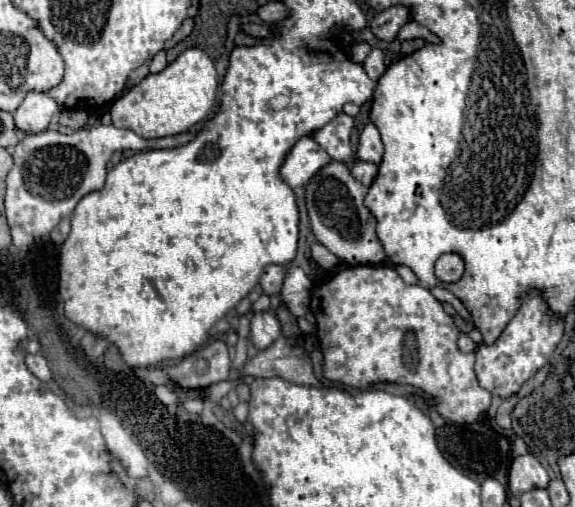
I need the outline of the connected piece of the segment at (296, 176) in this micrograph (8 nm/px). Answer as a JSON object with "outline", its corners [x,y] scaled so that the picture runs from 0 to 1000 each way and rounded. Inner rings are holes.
{"outline":[[[523,270],[506,290],[506,302],[499,302],[485,333],[485,349],[492,349],[492,357],[513,373],[530,365],[572,318],[576,310],[541,270]]]}

